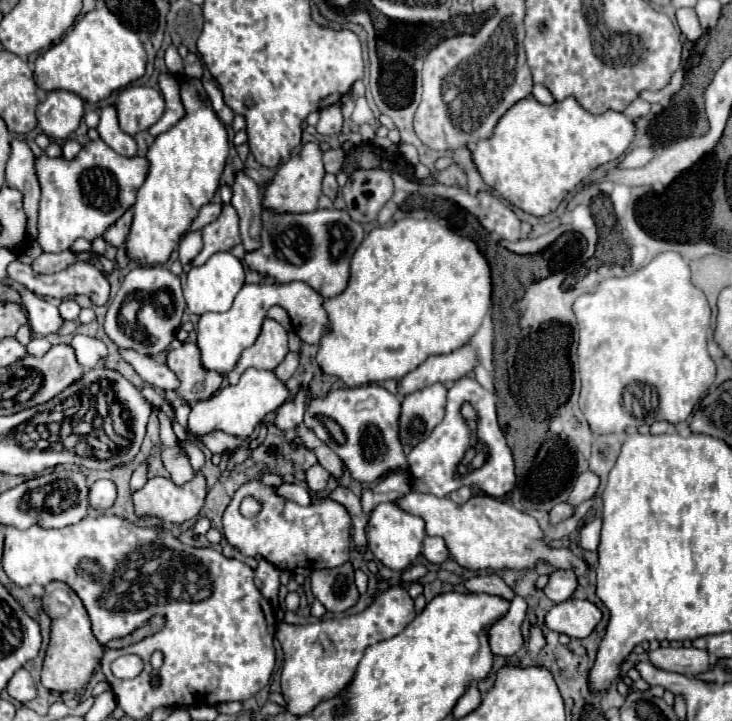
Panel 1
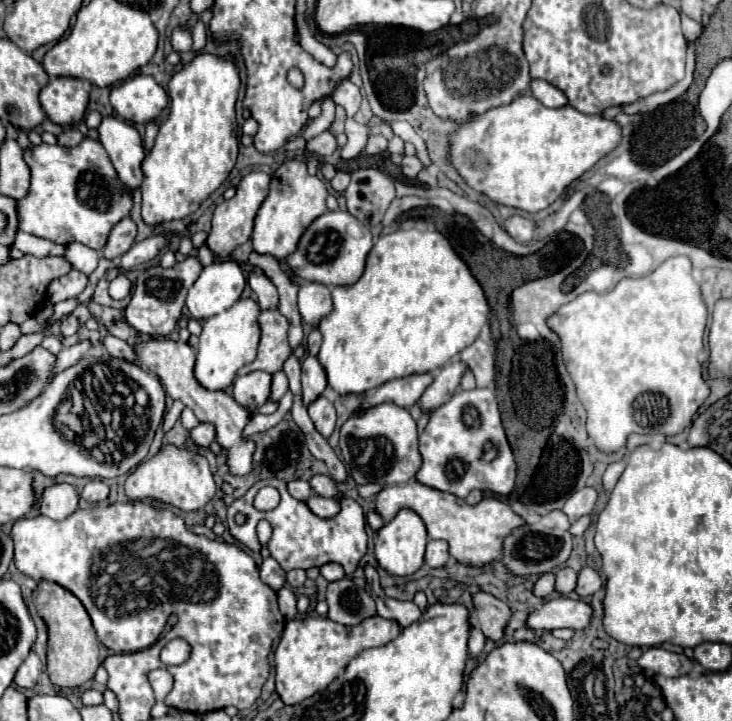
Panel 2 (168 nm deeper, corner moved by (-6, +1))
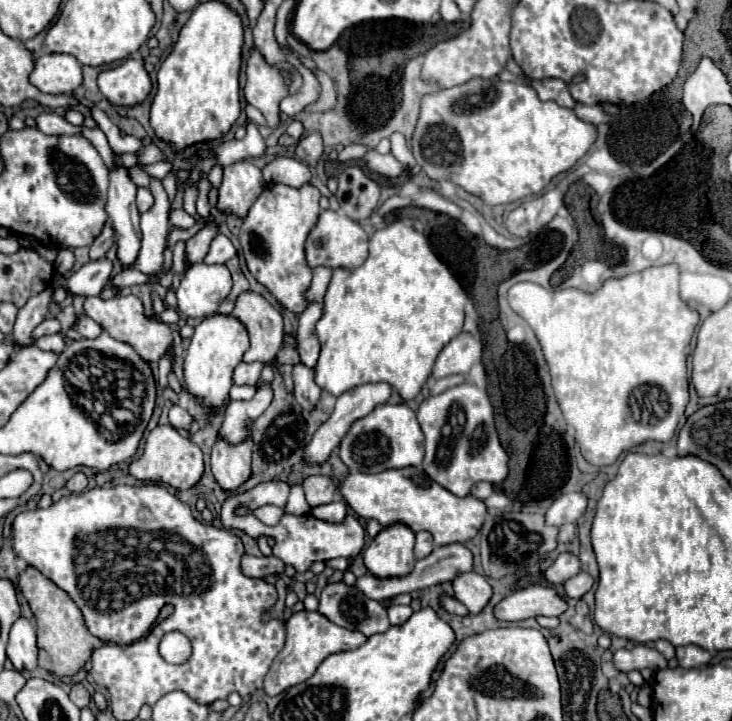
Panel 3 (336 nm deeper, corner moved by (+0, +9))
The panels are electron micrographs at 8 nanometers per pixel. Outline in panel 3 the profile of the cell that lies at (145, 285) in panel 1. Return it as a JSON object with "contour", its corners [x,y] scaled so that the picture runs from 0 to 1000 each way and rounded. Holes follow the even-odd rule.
{"contour":[[[286,309],[286,312],[280,312],[266,329],[261,329],[261,331],[255,334],[255,345],[253,345],[253,354],[258,356],[258,362],[261,362],[261,365],[275,365],[277,356],[283,354],[283,348],[286,348],[288,334],[291,334],[296,326],[299,326],[296,309]]]}

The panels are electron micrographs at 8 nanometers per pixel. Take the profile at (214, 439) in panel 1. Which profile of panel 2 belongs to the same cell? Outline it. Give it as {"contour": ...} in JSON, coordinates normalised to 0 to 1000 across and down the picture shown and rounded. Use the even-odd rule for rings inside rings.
{"contour":[[[272,587],[264,598],[261,598],[261,609],[275,617],[275,620],[286,620],[288,614],[294,614],[294,592],[288,587]]]}

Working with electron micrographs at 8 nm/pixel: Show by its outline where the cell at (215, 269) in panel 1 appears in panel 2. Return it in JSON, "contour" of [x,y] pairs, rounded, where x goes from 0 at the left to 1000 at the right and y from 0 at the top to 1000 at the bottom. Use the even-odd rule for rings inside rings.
{"contour":[[[321,362],[288,365],[275,373],[272,387],[264,393],[255,409],[258,434],[280,445],[288,437],[316,429],[335,401],[335,384]]]}

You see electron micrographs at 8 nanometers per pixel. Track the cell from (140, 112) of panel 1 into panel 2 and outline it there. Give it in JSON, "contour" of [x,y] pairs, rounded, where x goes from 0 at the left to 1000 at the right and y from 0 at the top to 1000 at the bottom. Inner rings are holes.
{"contour":[[[184,104],[152,123],[152,146],[157,157],[179,171],[212,168],[228,148],[225,123],[204,104]]]}

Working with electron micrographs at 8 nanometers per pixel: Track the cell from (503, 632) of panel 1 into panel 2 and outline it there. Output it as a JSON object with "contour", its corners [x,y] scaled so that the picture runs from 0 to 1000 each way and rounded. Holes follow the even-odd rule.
{"contour":[[[668,822],[646,825],[646,836],[649,836],[649,850],[652,850],[649,856],[652,856],[652,864],[660,875],[660,881],[665,886],[682,892],[690,881],[690,870],[695,867],[698,845]]]}

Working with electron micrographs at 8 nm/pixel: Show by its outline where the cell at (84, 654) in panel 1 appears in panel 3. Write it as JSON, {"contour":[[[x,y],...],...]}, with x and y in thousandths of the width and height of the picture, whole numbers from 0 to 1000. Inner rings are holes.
{"contour":[[[37,786],[26,798],[23,814],[40,834],[40,842],[51,861],[51,897],[53,897],[53,925],[86,939],[86,936],[102,936],[122,914],[127,900],[138,897],[141,889],[122,881],[122,872],[116,870],[113,853],[108,842],[97,834],[97,828],[81,817],[72,806],[67,806],[56,792],[48,786]]]}

